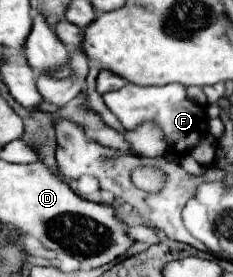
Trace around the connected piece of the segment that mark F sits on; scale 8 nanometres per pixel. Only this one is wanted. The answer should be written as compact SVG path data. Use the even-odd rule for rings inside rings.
M126 84L122 90L114 90L102 96L108 110L122 122L126 130L136 130L144 122L152 122L162 128L164 140L170 152L188 154L198 146L202 136L208 132L206 110L188 98L186 88L182 84L166 84L166 86L136 86Z

